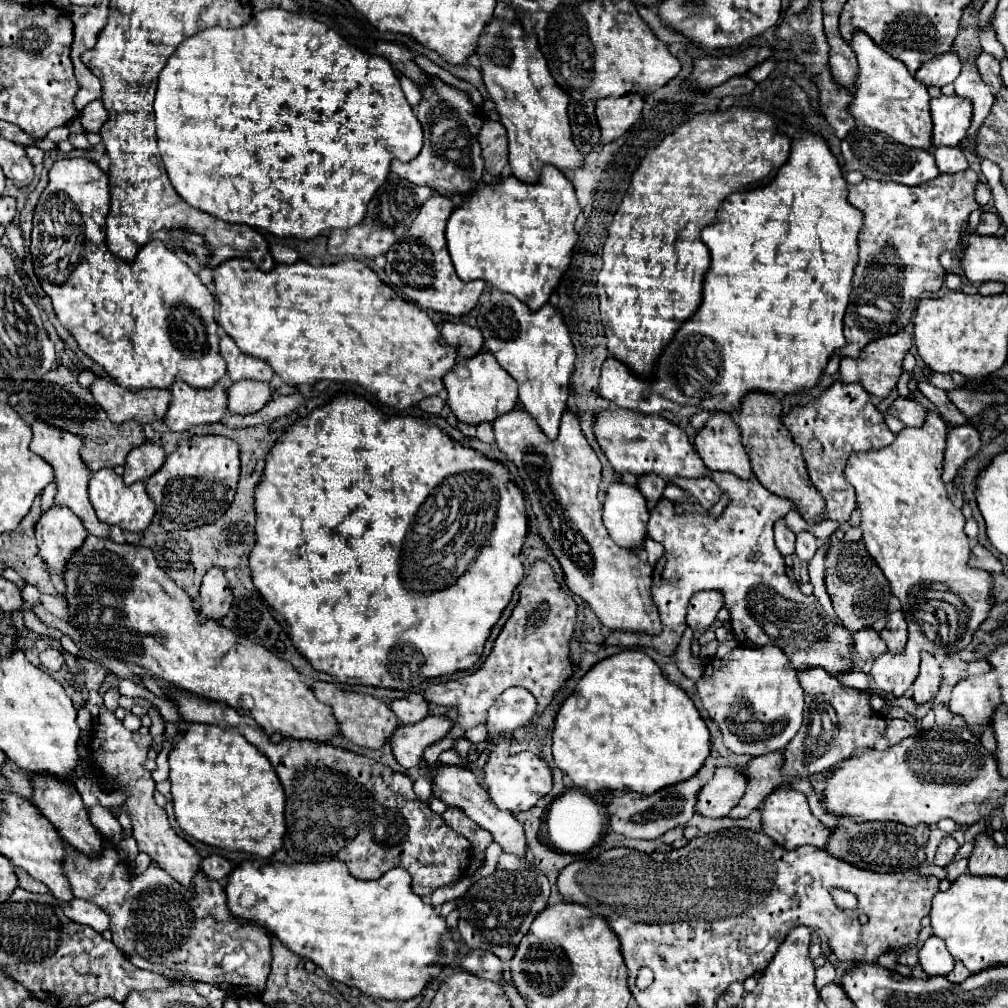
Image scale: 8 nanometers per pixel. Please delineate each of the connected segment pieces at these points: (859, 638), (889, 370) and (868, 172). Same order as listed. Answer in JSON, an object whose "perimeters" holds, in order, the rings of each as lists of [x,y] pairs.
{"perimeters":[[[[866,629],[866,631],[854,633],[854,651],[856,651],[858,659],[872,661],[880,653],[886,651],[886,645],[884,645],[884,641],[880,639],[880,635],[874,629]]],[[[902,331],[902,333],[894,333],[890,337],[880,337],[872,343],[868,343],[862,351],[860,357],[852,359],[852,357],[842,357],[840,361],[840,377],[844,383],[860,383],[870,395],[884,399],[890,395],[892,387],[896,387],[898,377],[902,373],[902,359],[904,353],[912,347],[912,335]]],[[[858,125],[848,133],[842,141],[842,155],[844,155],[844,171],[860,171],[864,177],[878,179],[878,181],[898,181],[904,185],[922,185],[934,177],[938,177],[938,167],[934,157],[926,149],[908,149],[892,141],[888,135],[868,129],[866,125]]]]}

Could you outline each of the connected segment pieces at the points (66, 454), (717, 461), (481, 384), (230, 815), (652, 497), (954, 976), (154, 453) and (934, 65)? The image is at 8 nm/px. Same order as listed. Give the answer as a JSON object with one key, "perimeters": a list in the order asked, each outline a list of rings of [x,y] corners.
{"perimeters":[[[[34,419],[32,421],[32,433],[34,433],[34,439],[30,443],[30,449],[34,453],[38,453],[40,457],[44,457],[52,467],[54,467],[54,473],[56,473],[56,483],[58,483],[58,493],[54,497],[54,503],[56,505],[68,505],[84,523],[84,527],[88,529],[88,533],[96,535],[96,537],[108,537],[108,531],[110,527],[104,525],[94,509],[92,509],[92,503],[88,499],[88,481],[90,481],[90,471],[88,467],[84,465],[82,457],[80,457],[80,449],[84,445],[84,441],[72,433],[64,433],[64,429],[56,429],[54,425],[48,425],[46,421],[40,421],[40,419]]],[[[712,413],[696,435],[696,451],[710,471],[730,471],[750,479],[752,467],[730,413]]],[[[480,351],[480,355],[470,357],[468,361],[456,363],[452,371],[444,375],[444,387],[448,391],[448,405],[454,415],[464,421],[478,425],[482,421],[494,421],[500,415],[512,411],[516,407],[516,381],[500,369],[500,363],[488,351]]],[[[190,723],[188,731],[184,731],[174,743],[168,755],[168,765],[170,765],[168,779],[172,783],[172,803],[176,821],[186,835],[220,849],[246,851],[264,859],[282,847],[282,837],[286,831],[284,789],[268,757],[260,753],[252,743],[248,743],[242,735],[220,733],[218,739],[214,739],[210,735],[210,725]]],[[[644,475],[644,477],[638,477],[638,489],[642,491],[642,495],[646,497],[646,503],[648,503],[648,509],[654,509],[654,505],[658,503],[658,499],[662,497],[662,491],[666,487],[666,481],[662,481],[660,477],[656,475]]],[[[956,961],[956,965],[954,965],[952,973],[948,973],[948,975],[946,975],[946,979],[948,979],[948,981],[952,981],[952,983],[962,983],[968,975],[970,975],[970,973],[968,973],[968,969]]],[[[144,443],[132,449],[124,465],[124,483],[132,485],[136,481],[146,481],[162,467],[164,461],[166,461],[166,453],[160,445]]],[[[944,53],[938,55],[934,59],[930,59],[928,63],[924,63],[918,71],[916,71],[916,79],[920,83],[924,83],[926,87],[936,85],[936,87],[944,87],[948,83],[954,83],[954,79],[960,75],[960,59],[956,53]]]]}

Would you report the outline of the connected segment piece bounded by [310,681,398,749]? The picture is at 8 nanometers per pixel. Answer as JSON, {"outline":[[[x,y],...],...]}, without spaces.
{"outline":[[[316,681],[310,689],[312,689],[312,693],[322,703],[326,703],[326,705],[332,707],[332,715],[338,721],[340,735],[344,739],[356,743],[356,745],[370,747],[370,749],[380,749],[386,743],[386,739],[394,733],[394,729],[398,727],[398,719],[392,713],[392,709],[384,701],[380,701],[380,699],[376,699],[372,695],[356,693],[356,691],[344,691],[338,685],[326,683],[326,681]]]}

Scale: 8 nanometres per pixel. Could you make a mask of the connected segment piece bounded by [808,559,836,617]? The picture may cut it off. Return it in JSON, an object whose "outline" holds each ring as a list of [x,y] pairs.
{"outline":[[[812,559],[812,561],[808,563],[808,571],[810,571],[810,583],[814,585],[814,595],[818,597],[822,609],[824,609],[830,617],[836,617],[834,607],[832,607],[832,601],[830,601],[830,597],[826,595],[828,591],[824,589],[824,563],[820,563],[820,559]]]}

